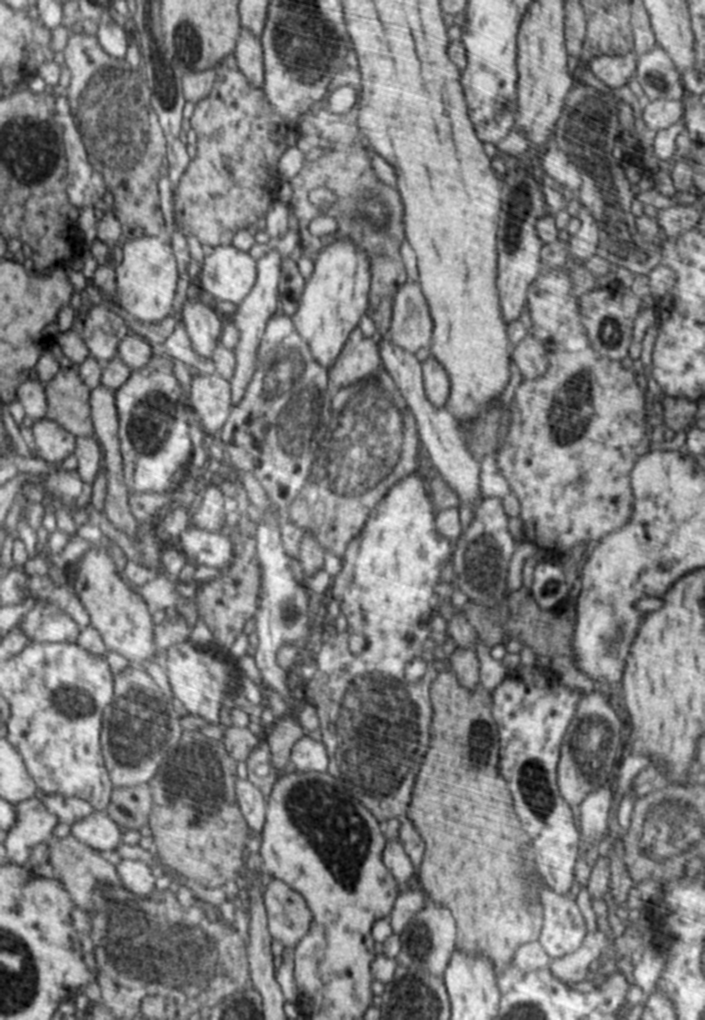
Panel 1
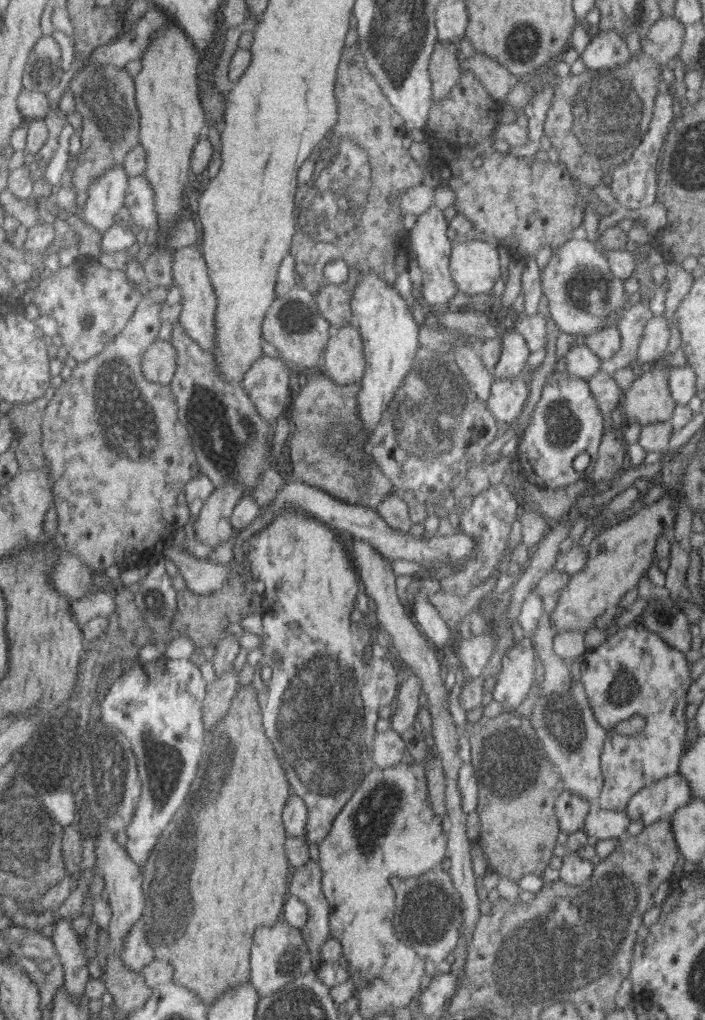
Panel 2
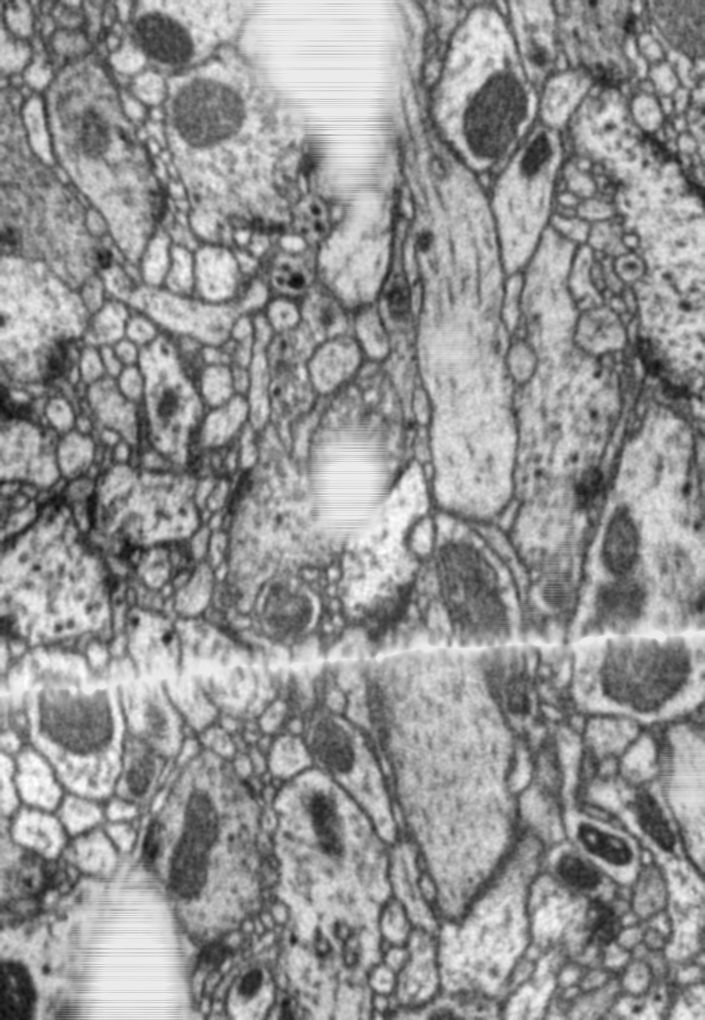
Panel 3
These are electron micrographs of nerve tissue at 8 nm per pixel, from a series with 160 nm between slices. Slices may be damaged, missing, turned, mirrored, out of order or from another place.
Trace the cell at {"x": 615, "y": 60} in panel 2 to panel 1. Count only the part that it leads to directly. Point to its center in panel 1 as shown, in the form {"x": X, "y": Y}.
{"x": 114, "y": 38}

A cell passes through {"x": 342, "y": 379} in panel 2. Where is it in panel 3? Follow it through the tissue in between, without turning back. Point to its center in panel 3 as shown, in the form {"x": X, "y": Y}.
{"x": 338, "y": 361}

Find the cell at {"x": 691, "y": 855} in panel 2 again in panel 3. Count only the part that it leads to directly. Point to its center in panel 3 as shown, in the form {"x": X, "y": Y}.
{"x": 79, "y": 815}

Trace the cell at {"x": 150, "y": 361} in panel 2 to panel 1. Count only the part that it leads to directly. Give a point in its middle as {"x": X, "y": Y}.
{"x": 530, "y": 355}

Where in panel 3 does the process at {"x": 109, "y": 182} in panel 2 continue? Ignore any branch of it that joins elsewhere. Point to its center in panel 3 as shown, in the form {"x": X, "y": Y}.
{"x": 588, "y": 298}

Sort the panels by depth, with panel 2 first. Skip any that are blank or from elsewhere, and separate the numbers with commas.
2, 1, 3

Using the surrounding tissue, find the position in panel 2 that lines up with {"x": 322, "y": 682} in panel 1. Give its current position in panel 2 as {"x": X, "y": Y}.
{"x": 374, "y": 669}

